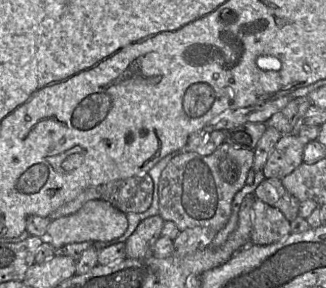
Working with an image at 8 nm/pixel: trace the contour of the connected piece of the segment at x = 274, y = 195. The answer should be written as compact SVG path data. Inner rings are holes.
M265 178L253 194L255 198L280 210L290 222L299 216L300 201L285 189L279 178Z

